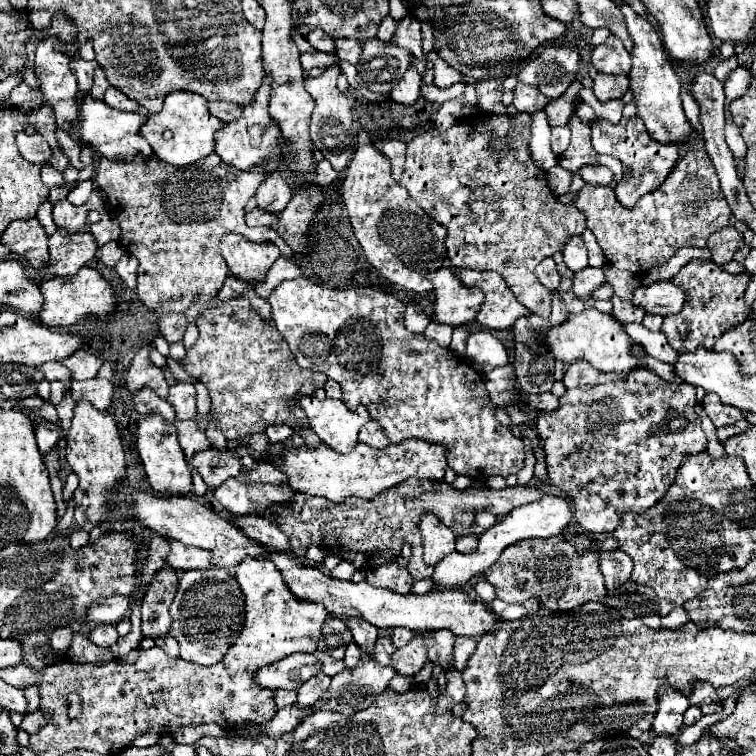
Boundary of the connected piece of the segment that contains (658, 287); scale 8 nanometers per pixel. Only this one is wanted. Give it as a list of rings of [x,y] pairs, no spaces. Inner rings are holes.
[[[655,282],[651,286],[641,284],[633,292],[631,302],[637,308],[643,308],[645,312],[669,316],[669,314],[681,312],[681,306],[685,302],[685,292],[683,292],[683,288],[675,286],[673,282]]]

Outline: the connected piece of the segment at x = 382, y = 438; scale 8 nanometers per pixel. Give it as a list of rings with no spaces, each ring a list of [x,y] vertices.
[[[371,420],[369,424],[365,424],[365,428],[361,428],[361,432],[359,432],[359,442],[363,444],[367,444],[367,446],[371,446],[371,448],[385,448],[387,444],[389,444],[389,440],[387,440],[387,436],[381,432],[381,428]]]

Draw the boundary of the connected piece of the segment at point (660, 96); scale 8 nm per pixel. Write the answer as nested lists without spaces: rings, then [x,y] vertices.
[[[621,4],[621,12],[625,16],[627,30],[633,38],[633,52],[631,52],[633,68],[629,72],[629,84],[631,84],[631,90],[635,94],[633,102],[637,104],[637,110],[639,110],[637,116],[645,122],[647,132],[653,140],[657,140],[661,144],[663,142],[683,144],[691,136],[691,124],[689,124],[689,120],[683,112],[683,106],[681,106],[679,78],[673,72],[673,66],[671,66],[669,58],[665,56],[665,50],[659,42],[657,32],[653,30],[653,26],[645,18],[637,16],[627,4]]]

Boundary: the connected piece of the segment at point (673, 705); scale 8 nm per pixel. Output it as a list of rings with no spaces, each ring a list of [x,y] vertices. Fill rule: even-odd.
[[[667,688],[659,696],[659,710],[653,722],[657,734],[675,736],[683,728],[683,714],[691,708],[687,696],[675,688]]]

